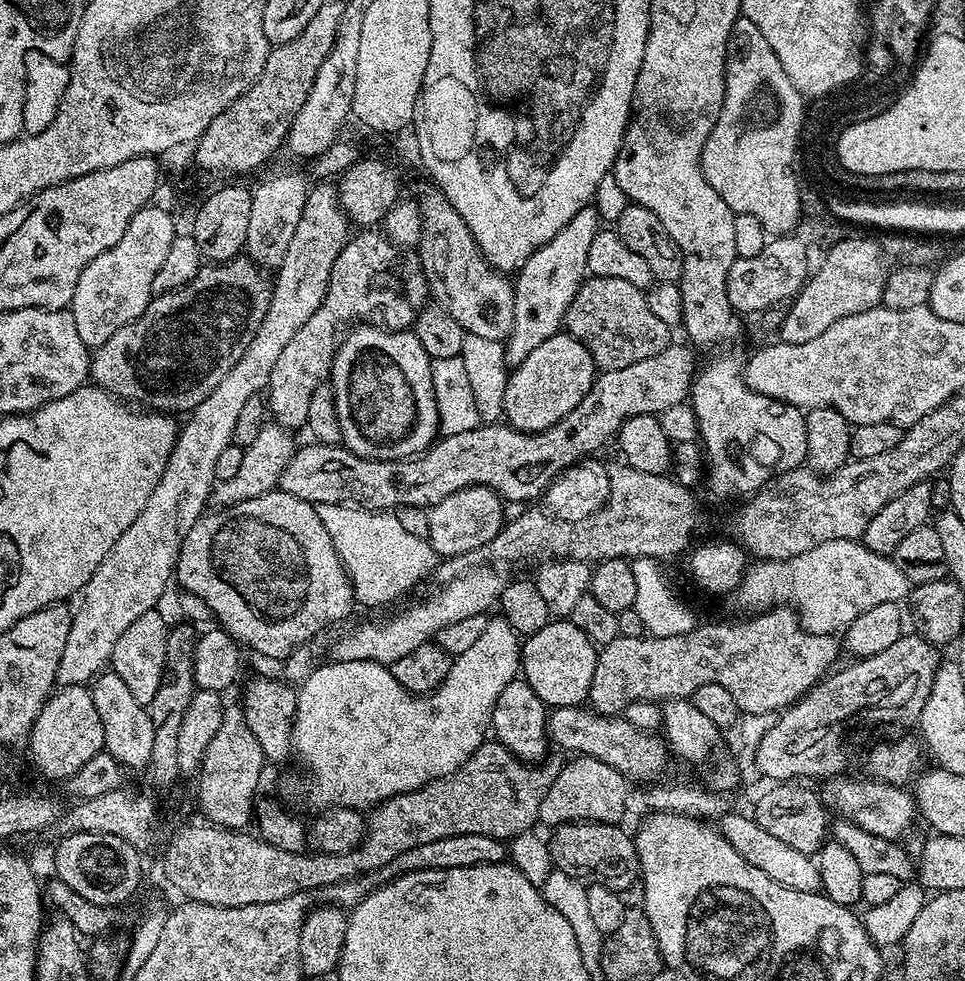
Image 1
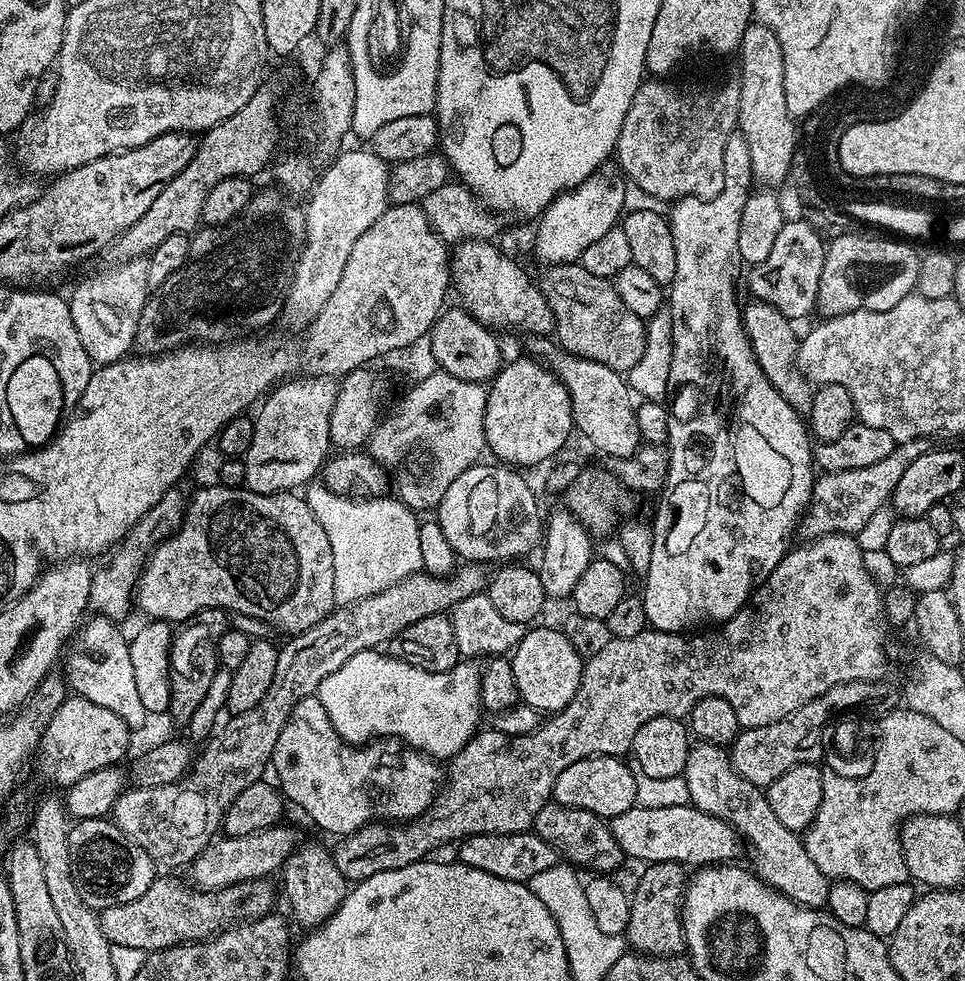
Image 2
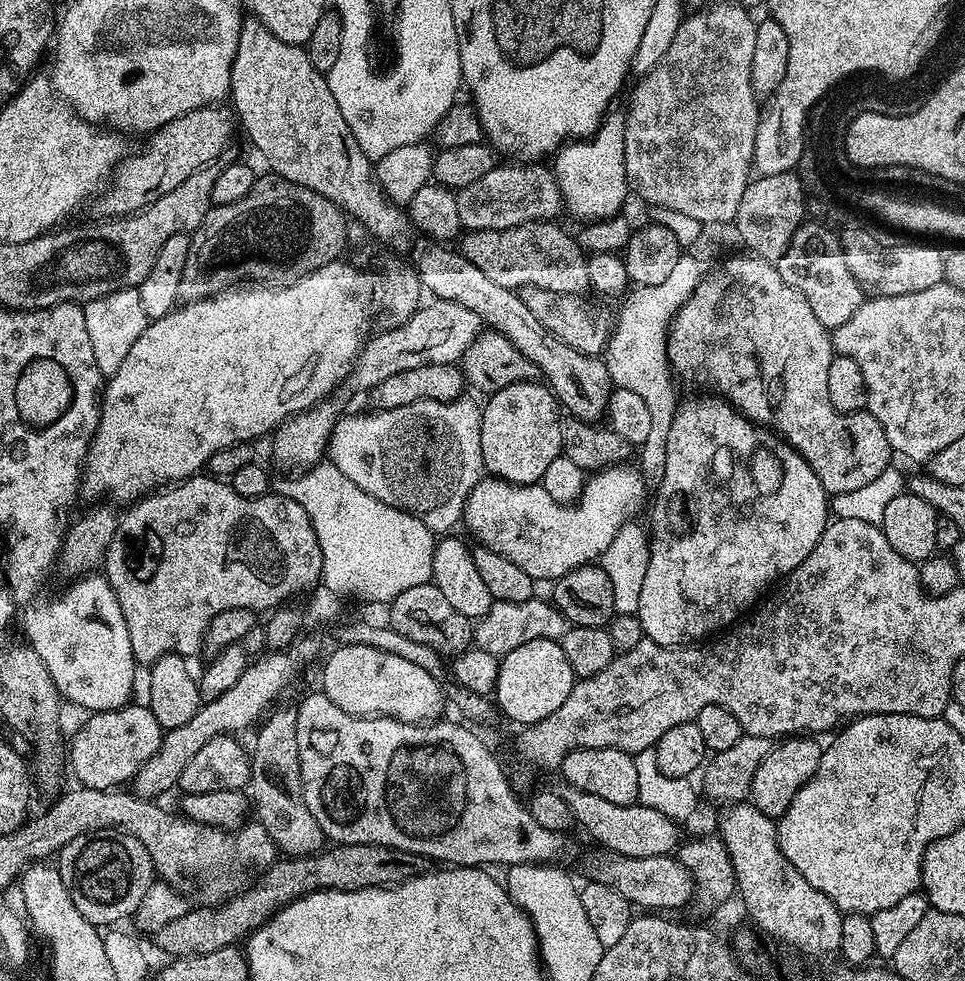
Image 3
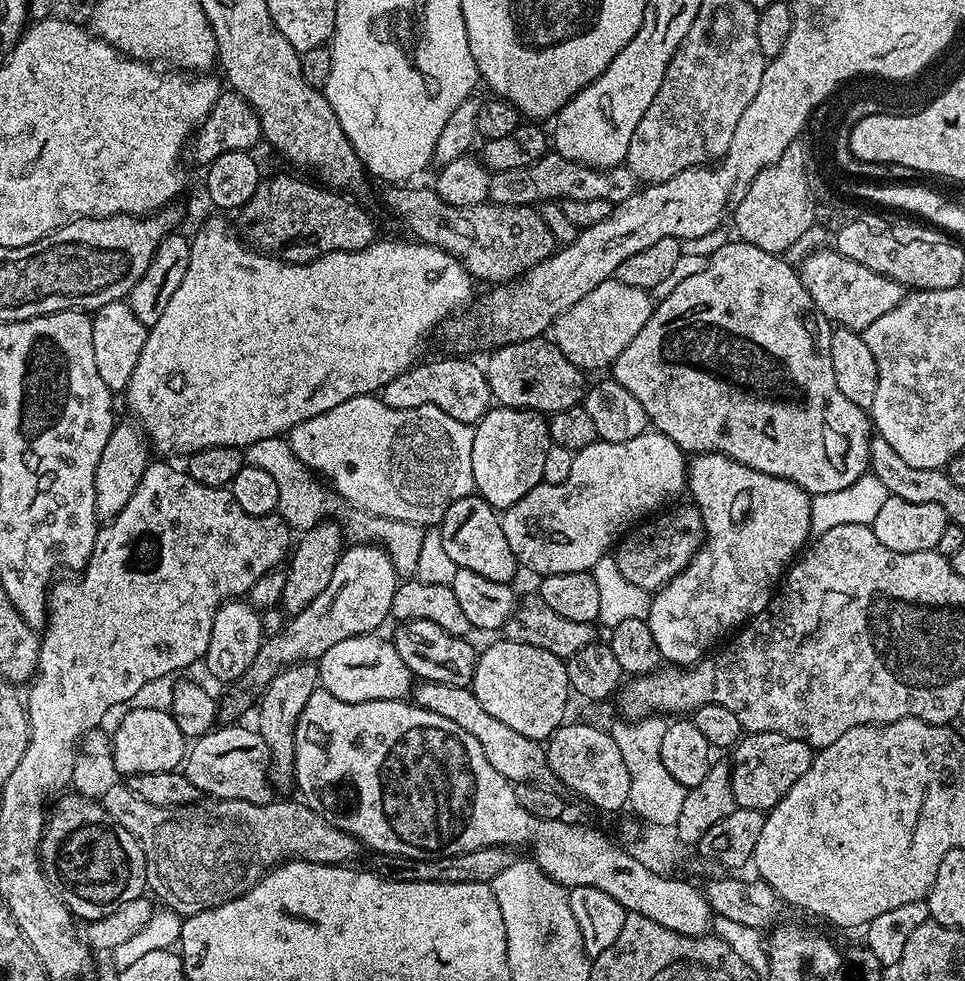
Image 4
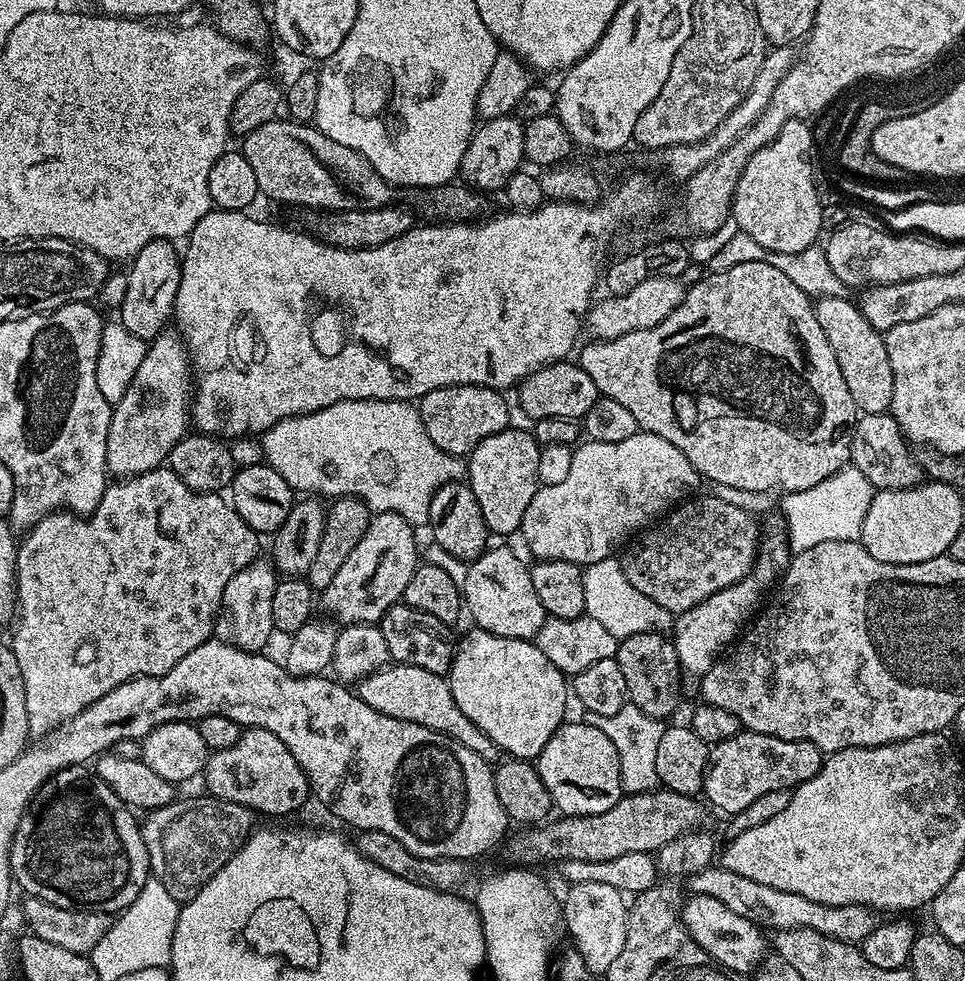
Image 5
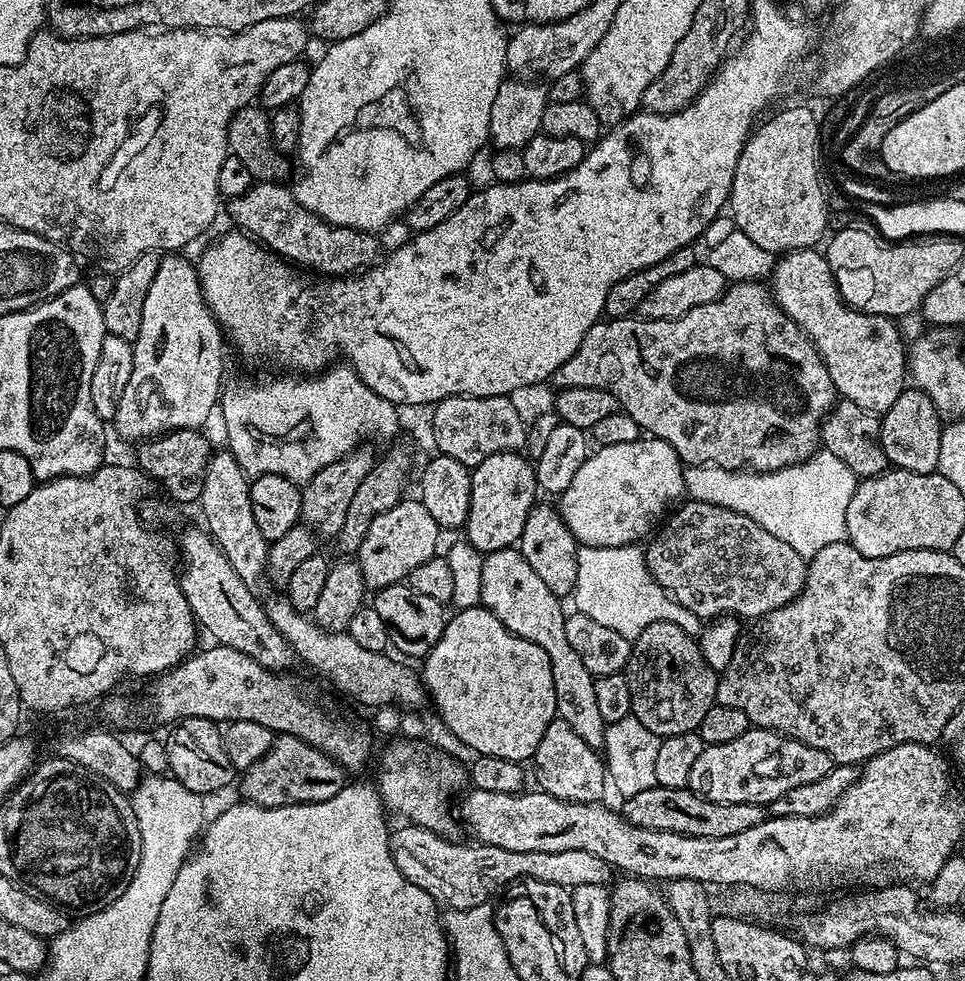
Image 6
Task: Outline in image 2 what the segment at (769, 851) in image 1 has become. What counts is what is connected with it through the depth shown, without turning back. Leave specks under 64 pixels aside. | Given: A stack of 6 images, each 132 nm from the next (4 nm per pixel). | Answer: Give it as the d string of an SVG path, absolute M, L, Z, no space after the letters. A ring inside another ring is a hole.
M691 803L682 806L658 806L641 808L639 806L611 817L610 827L614 842L624 852L625 857L644 860L648 864L658 862L678 862L685 866L711 866L730 864L739 861L739 856L746 852L746 845L741 836L722 818L706 814L692 807Z

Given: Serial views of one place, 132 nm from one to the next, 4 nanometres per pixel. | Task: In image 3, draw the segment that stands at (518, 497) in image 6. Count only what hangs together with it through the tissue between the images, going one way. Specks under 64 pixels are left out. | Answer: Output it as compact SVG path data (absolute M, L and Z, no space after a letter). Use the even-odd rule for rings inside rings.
M520 380L516 384L511 384L502 390L491 393L491 395L487 397L487 400L488 405L485 403L480 413L480 425L482 426L482 458L484 459L485 469L487 469L493 477L507 480L510 484L540 484L542 474L546 474L546 466L550 466L550 462L554 462L554 458L558 458L562 454L563 426L561 424L562 405L560 401L557 400L547 383L537 382L536 380Z

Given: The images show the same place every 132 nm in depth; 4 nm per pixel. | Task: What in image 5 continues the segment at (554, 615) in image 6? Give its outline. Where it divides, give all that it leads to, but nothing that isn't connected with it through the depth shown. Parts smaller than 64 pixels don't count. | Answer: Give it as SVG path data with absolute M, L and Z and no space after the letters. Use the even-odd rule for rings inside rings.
M506 546L489 547L480 556L478 564L469 565L466 582L461 585L461 599L467 615L469 612L474 620L473 625L495 636L531 639L548 617L542 602L538 599L538 594L535 593L534 584L529 576L529 565L524 564L521 558Z

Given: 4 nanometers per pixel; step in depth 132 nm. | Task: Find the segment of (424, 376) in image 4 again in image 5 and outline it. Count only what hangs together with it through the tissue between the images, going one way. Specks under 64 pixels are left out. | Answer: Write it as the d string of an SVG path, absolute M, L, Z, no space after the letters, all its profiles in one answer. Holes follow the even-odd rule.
M455 384L438 390L430 390L430 394L420 397L418 407L422 426L426 426L426 434L430 434L430 442L451 456L467 457L482 442L482 438L490 438L490 434L498 434L509 427L508 404L504 401L503 391L474 386L473 384Z

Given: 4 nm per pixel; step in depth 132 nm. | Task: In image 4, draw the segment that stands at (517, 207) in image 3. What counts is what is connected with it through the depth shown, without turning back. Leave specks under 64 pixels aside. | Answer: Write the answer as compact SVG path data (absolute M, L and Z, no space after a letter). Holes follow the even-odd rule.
M550 150L538 162L530 166L522 166L518 170L497 172L492 176L488 190L488 200L502 206L539 206L545 200L563 202L565 200L593 200L602 198L609 200L612 205L626 202L638 190L636 175L627 168L609 168L601 170L585 164L574 162L555 150Z

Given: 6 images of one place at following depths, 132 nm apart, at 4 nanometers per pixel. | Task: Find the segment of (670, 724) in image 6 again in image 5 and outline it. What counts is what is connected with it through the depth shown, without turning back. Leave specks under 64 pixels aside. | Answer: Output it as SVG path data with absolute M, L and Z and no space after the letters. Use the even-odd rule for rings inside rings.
M647 632L627 636L616 645L615 657L626 678L626 690L631 703L661 722L676 712L680 704L680 679L682 673L678 662L678 650L671 639L662 632Z

